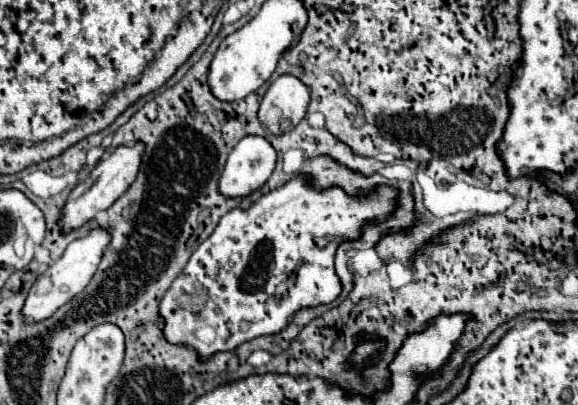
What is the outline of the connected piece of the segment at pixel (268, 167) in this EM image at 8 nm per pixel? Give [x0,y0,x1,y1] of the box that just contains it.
[219,136,277,198]

